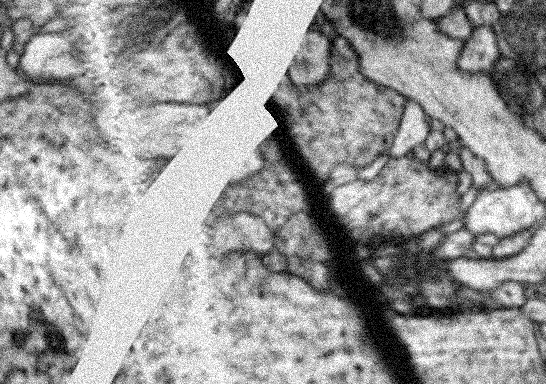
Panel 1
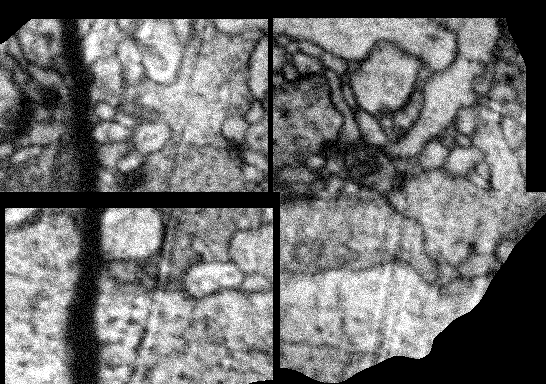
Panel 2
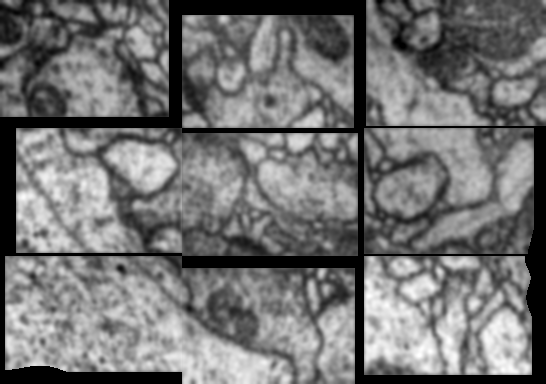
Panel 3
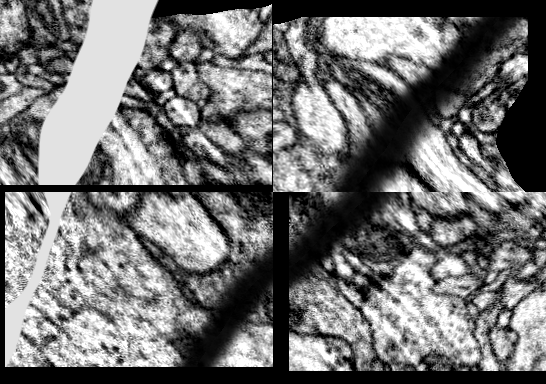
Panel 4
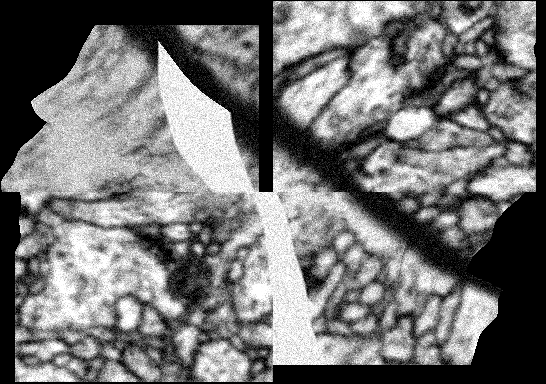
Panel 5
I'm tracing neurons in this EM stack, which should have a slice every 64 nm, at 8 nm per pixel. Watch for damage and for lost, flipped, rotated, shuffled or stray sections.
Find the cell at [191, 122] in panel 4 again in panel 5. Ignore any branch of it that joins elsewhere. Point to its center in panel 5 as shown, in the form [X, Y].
[404, 124]

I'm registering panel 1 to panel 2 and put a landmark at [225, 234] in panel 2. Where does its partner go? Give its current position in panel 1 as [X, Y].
[295, 210]

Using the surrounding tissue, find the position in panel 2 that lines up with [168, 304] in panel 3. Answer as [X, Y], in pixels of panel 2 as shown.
[266, 324]

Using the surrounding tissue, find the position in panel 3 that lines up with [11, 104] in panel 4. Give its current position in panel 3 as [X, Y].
[27, 58]

